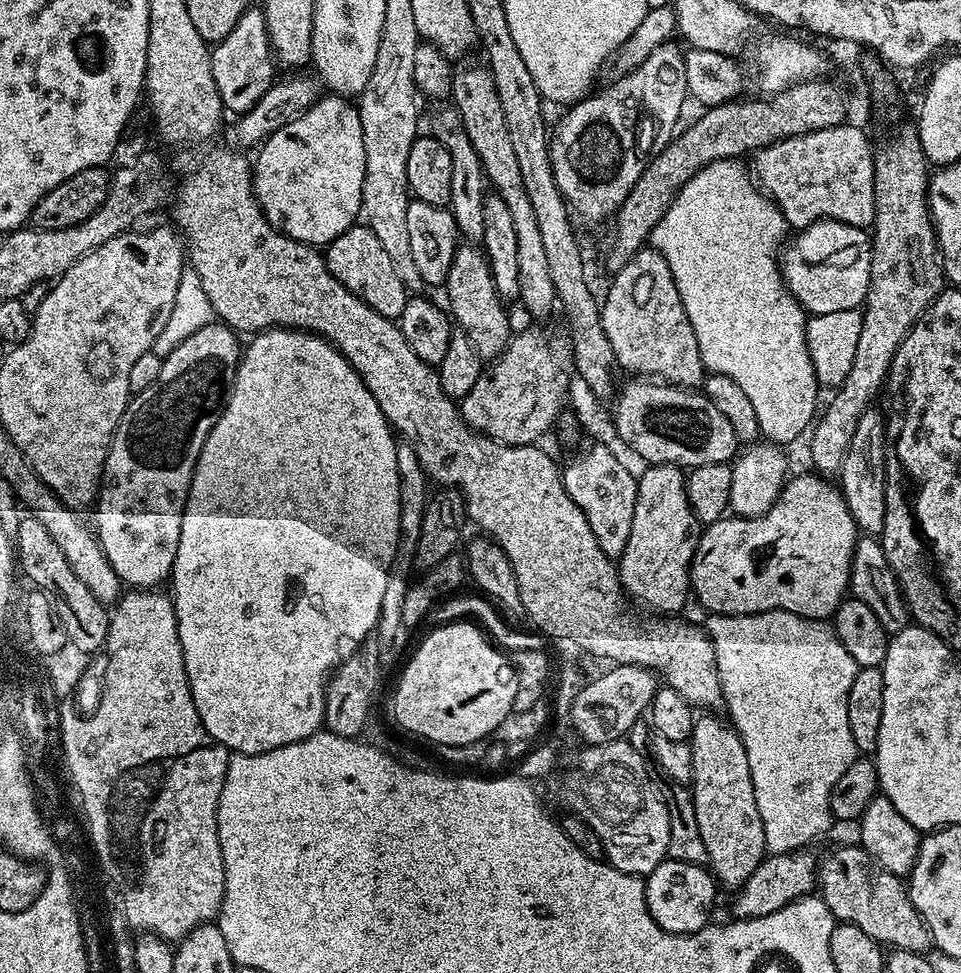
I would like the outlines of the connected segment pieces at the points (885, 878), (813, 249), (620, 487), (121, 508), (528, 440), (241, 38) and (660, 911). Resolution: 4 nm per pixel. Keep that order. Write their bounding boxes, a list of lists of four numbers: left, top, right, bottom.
[[818,848,933,954],[782,220,872,316],[562,443,638,558],[94,322,242,589],[459,328,574,445],[211,7,272,113],[644,858,717,936]]

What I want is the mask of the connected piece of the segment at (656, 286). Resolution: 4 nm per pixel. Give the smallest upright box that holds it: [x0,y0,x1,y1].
[600,246,706,390]

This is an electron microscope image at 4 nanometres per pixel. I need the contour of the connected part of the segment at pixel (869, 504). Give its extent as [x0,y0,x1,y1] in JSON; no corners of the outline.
[838,406,886,538]

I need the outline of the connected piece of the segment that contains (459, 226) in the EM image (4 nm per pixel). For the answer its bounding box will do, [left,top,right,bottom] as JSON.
[427,106,486,242]

